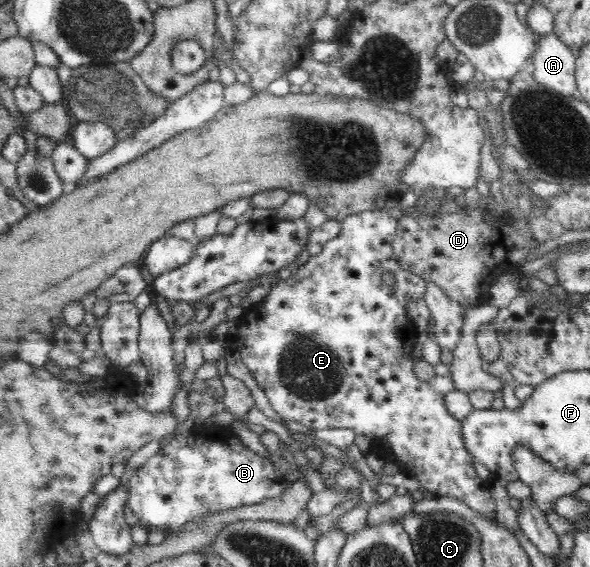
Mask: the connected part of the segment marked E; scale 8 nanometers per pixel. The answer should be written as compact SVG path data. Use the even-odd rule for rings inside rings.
M381 210L361 211L359 214L351 214L340 221L341 230L337 237L327 241L322 245L319 254L311 256L305 264L298 267L292 272L291 276L278 282L271 287L269 293L263 300L256 305L245 310L241 318L243 322L239 324L239 332L245 332L245 346L239 350L241 352L241 360L248 368L249 377L257 380L257 384L265 391L265 395L269 399L271 407L284 421L295 421L305 425L306 427L325 430L325 428L352 428L357 435L365 435L371 439L372 446L379 443L381 445L381 456L387 462L394 462L398 470L407 476L415 476L420 480L420 486L432 492L437 497L451 497L459 499L463 503L479 513L481 517L489 521L496 521L496 505L489 491L489 483L481 479L475 467L473 467L473 456L466 450L463 434L461 433L462 422L455 419L445 407L445 396L437 394L431 389L431 384L424 380L417 379L413 372L413 349L414 345L421 335L411 322L407 315L407 306L411 300L423 298L426 282L416 277L412 272L403 270L398 262L393 258L392 242L393 236L397 232L397 220L387 212ZM391 272L395 281L390 286L383 282L383 274Z

